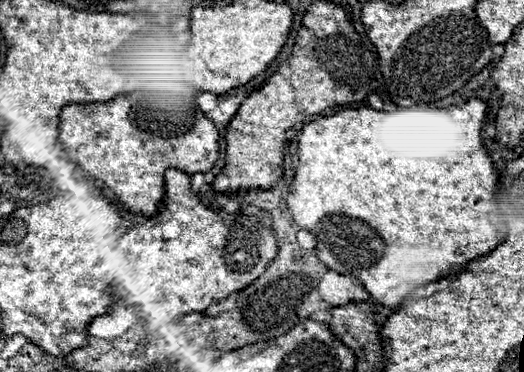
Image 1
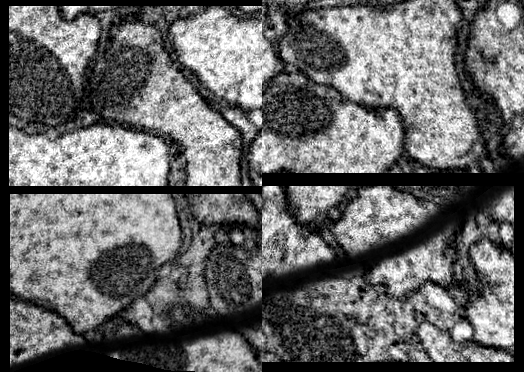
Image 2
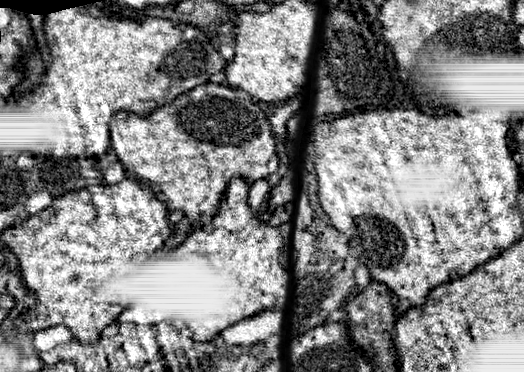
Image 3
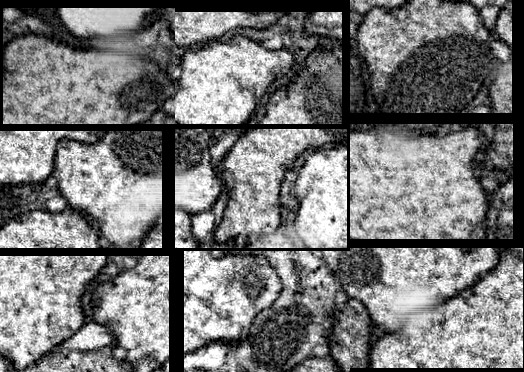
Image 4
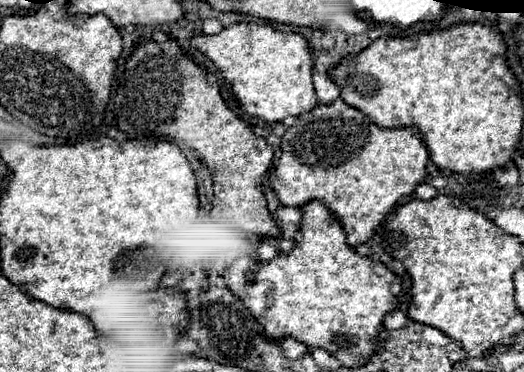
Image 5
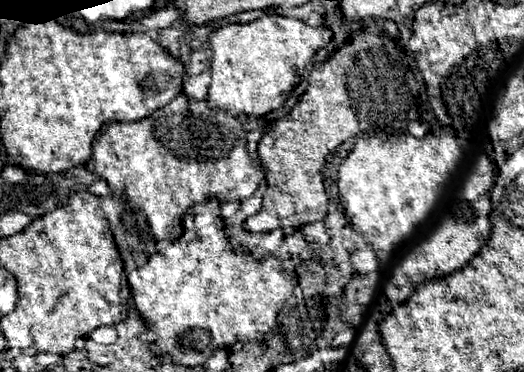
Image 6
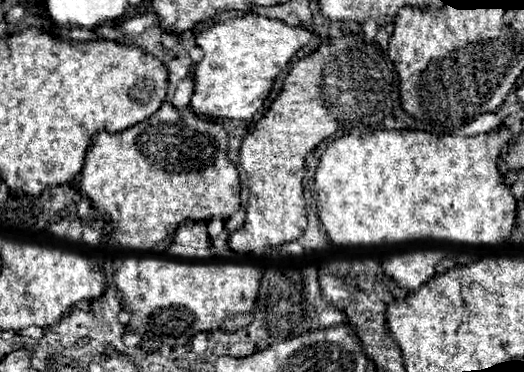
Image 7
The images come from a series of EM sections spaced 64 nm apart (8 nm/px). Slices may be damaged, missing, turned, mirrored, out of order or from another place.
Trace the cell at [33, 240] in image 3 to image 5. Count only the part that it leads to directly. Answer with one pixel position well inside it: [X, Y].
[460, 266]

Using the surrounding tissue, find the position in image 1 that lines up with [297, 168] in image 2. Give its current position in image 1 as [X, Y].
[159, 169]

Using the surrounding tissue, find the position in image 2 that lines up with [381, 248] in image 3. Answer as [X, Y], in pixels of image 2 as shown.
[122, 279]

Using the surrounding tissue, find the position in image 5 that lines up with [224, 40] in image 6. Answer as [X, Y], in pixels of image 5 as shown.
[302, 48]

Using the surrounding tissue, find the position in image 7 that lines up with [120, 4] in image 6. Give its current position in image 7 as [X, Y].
[111, 6]

